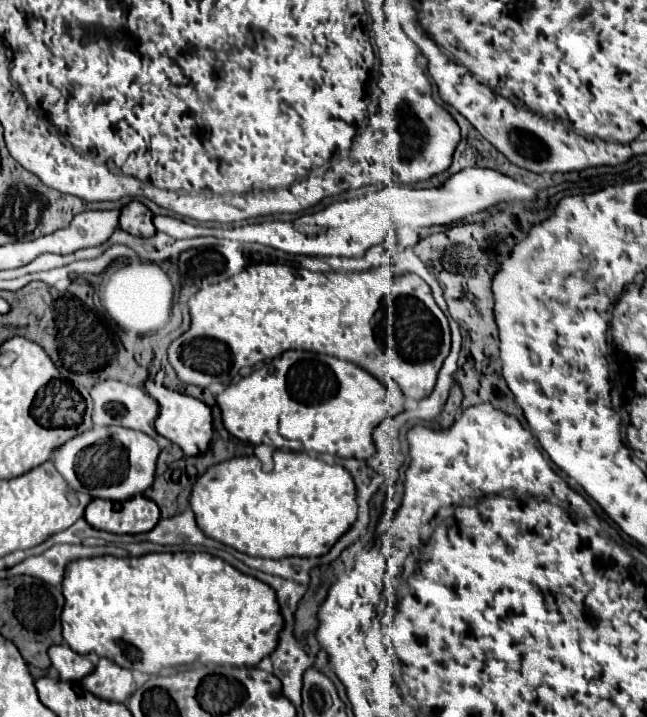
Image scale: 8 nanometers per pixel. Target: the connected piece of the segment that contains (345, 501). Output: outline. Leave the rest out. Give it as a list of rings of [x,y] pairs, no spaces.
[[[274,452],[274,464],[270,470],[262,468],[262,462],[256,456],[242,456],[216,464],[196,480],[190,496],[190,506],[196,514],[200,530],[238,552],[258,556],[258,558],[314,558],[328,554],[336,540],[352,528],[358,516],[356,504],[356,484],[352,474],[340,464],[326,464],[308,454],[296,452]]]

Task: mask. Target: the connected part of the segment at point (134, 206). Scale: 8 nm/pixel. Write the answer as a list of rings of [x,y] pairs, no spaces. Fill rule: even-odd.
[[[130,202],[120,210],[118,228],[132,236],[154,236],[156,228],[152,224],[152,212],[142,202]]]

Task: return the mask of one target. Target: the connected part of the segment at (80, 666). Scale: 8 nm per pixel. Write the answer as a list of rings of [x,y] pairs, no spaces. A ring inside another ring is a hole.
[[[68,644],[52,646],[48,650],[48,656],[52,660],[52,666],[60,674],[60,680],[80,682],[84,676],[88,676],[94,670],[94,664],[86,656],[72,652]]]

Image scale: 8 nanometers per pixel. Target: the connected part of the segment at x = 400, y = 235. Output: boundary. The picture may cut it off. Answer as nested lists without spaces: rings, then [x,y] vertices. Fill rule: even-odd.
[[[402,228],[402,230],[396,230],[396,242],[400,248],[408,248],[408,246],[414,246],[418,242],[418,234],[410,228]]]

